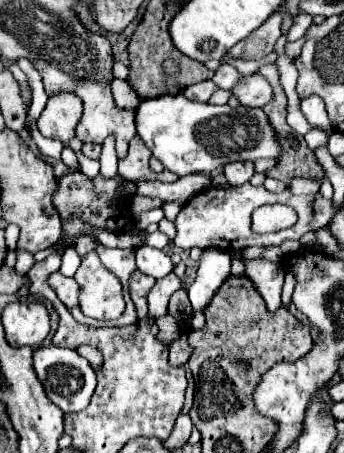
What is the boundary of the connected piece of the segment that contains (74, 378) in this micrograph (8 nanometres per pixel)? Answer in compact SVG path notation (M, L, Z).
M54 345L34 349L34 371L40 383L44 385L48 399L56 403L64 413L82 411L90 403L90 397L96 387L96 375L90 363L84 357L80 357L74 349L64 349Z

